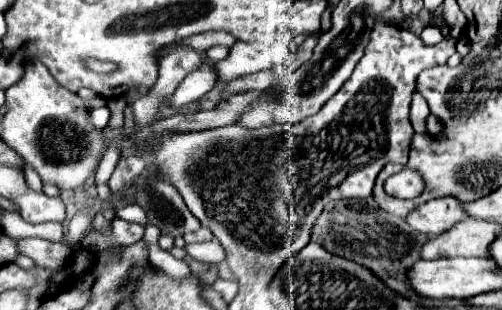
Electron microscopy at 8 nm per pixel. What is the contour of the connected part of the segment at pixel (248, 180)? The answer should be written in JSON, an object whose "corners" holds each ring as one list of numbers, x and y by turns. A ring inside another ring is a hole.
{"corners":[[378,21,370,31,370,43,354,73,316,115,296,125,262,127,256,131,228,125,200,133,166,135,154,143,152,161,172,179,192,215,222,243,226,261,240,285,264,289,284,261,310,241,308,231,324,205,334,199,372,195,380,169,390,161,404,163,404,159,408,159,410,137,414,135,408,121,414,81,420,71,444,65,452,53,456,53,456,41,452,37,426,46,414,33]]}

